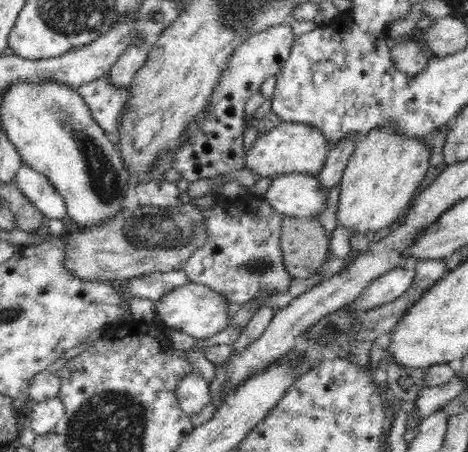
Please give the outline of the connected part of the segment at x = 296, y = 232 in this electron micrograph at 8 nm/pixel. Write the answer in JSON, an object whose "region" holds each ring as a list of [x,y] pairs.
{"region":[[[284,216],[281,223],[281,252],[285,269],[292,279],[307,279],[317,273],[317,269],[328,259],[327,233],[313,217]]]}

